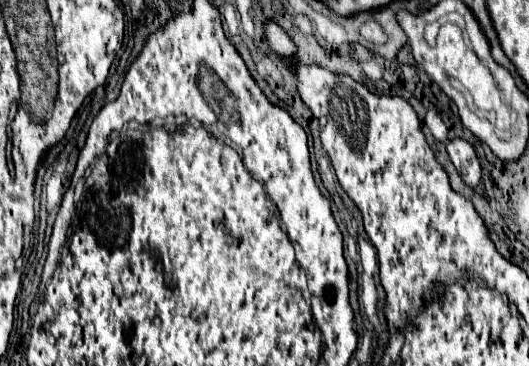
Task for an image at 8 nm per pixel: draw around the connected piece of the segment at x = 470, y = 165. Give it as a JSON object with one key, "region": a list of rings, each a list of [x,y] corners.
{"region":[[[454,139],[448,145],[448,155],[450,155],[454,167],[458,169],[458,173],[462,175],[464,183],[470,185],[472,189],[478,189],[482,185],[482,167],[478,163],[474,147],[470,143],[466,143],[464,139]]]}

